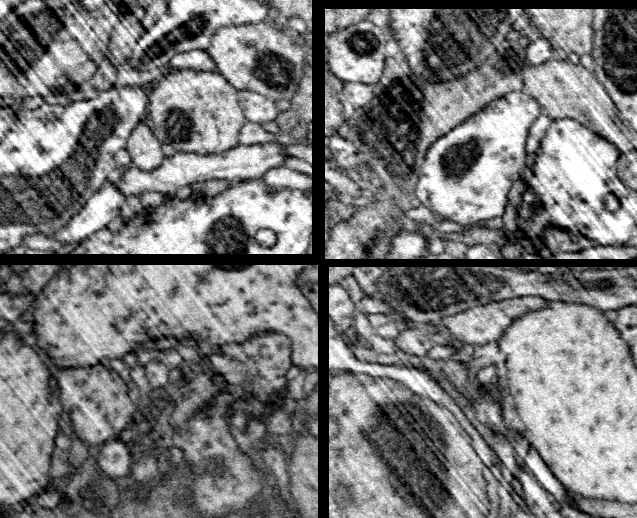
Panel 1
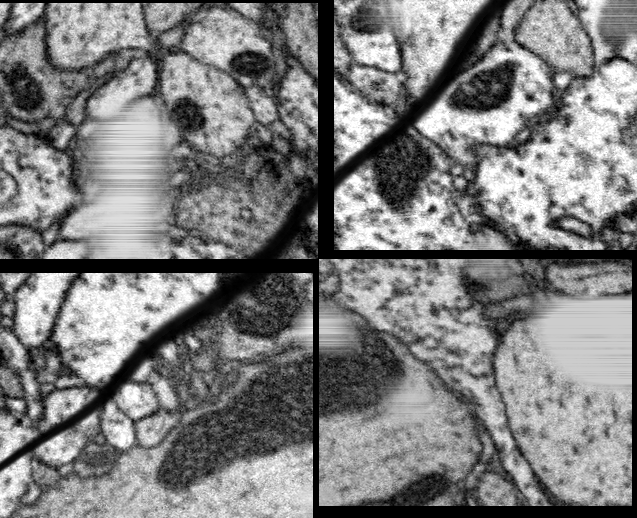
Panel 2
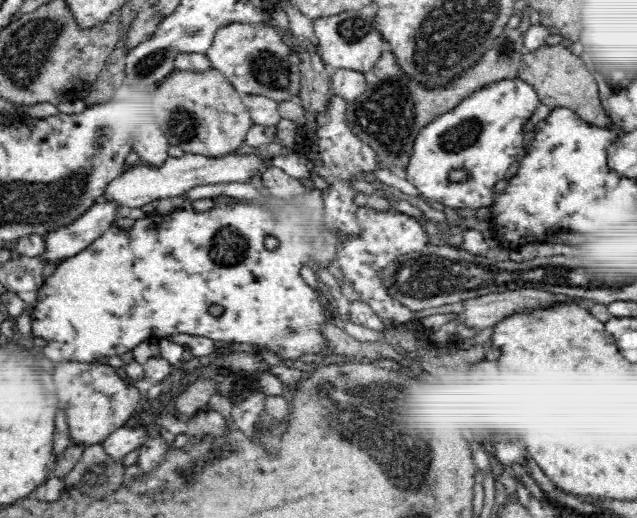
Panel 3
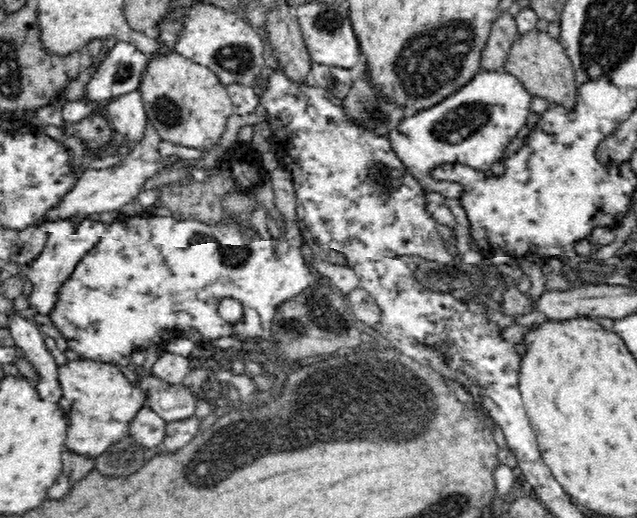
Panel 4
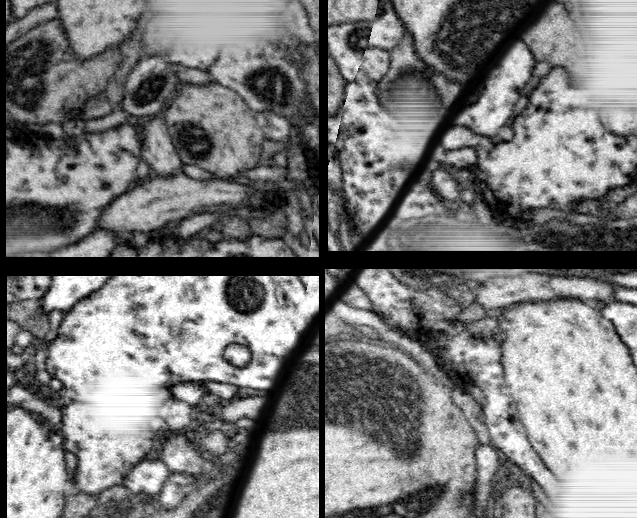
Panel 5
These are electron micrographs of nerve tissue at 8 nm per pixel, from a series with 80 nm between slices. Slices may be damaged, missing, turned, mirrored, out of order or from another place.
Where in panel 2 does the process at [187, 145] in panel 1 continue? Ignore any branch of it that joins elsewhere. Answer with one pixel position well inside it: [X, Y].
[211, 110]

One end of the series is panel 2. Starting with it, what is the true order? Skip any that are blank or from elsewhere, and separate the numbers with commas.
2, 4, 5, 3, 1

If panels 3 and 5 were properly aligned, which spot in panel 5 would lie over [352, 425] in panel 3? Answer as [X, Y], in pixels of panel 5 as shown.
[345, 407]

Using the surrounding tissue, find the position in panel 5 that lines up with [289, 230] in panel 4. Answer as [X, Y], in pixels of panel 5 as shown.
[333, 212]

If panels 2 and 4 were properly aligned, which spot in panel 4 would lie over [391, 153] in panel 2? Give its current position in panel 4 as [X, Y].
[375, 177]

